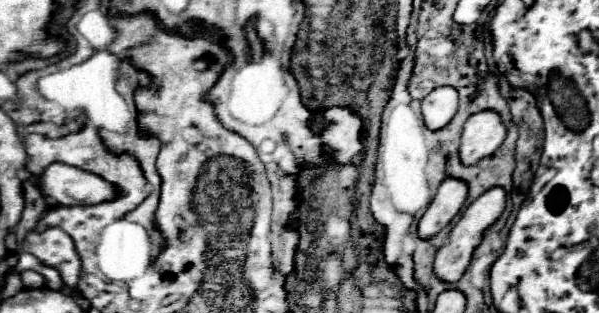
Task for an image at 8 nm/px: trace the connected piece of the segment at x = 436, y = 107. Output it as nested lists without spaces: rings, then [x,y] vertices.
[[[443,86],[443,88],[435,88],[425,100],[423,100],[423,118],[425,118],[425,126],[429,130],[441,130],[445,128],[455,112],[457,112],[457,102],[459,102],[459,94],[457,90],[453,90],[451,86]]]

